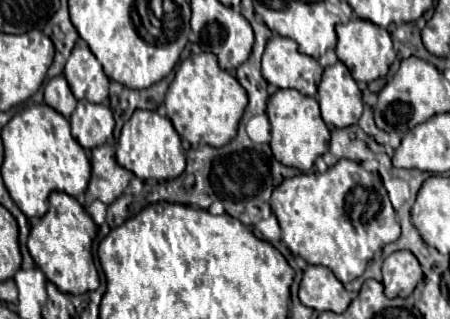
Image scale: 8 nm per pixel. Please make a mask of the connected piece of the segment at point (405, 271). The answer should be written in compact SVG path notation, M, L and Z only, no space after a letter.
M395 251L383 261L383 285L387 297L409 297L423 273L411 251Z

